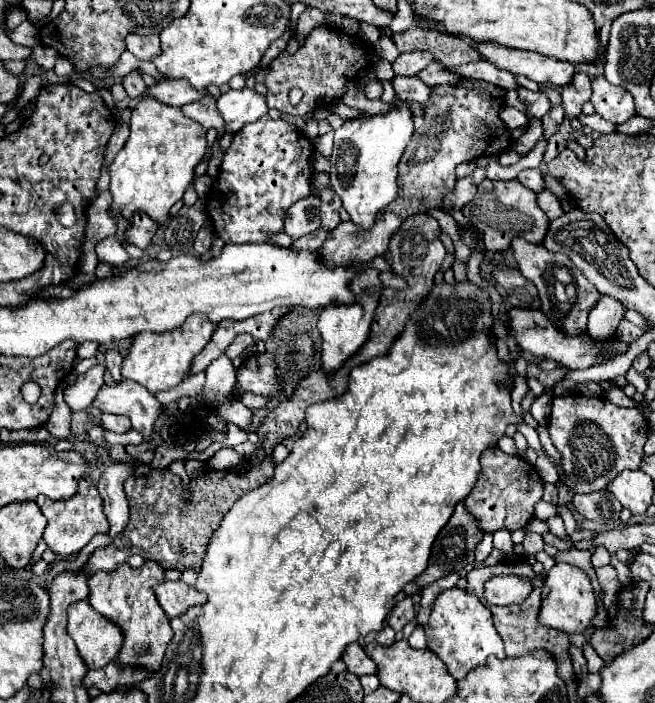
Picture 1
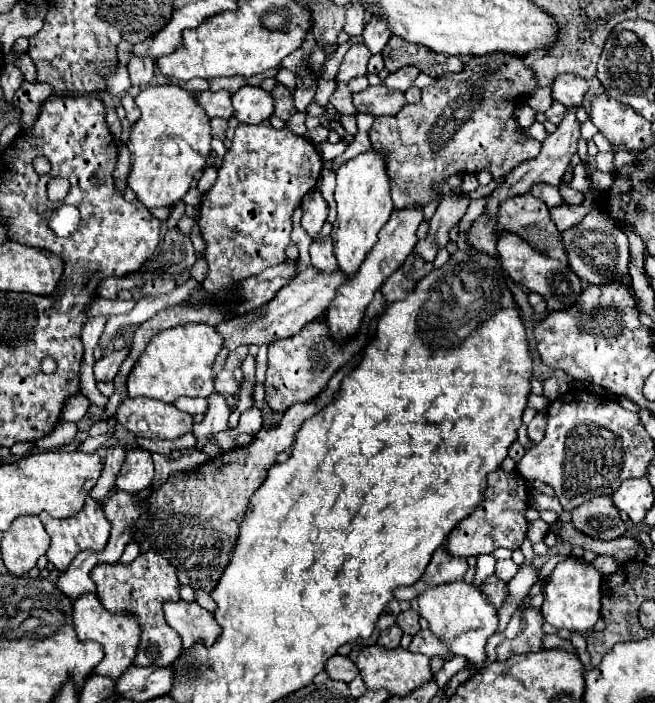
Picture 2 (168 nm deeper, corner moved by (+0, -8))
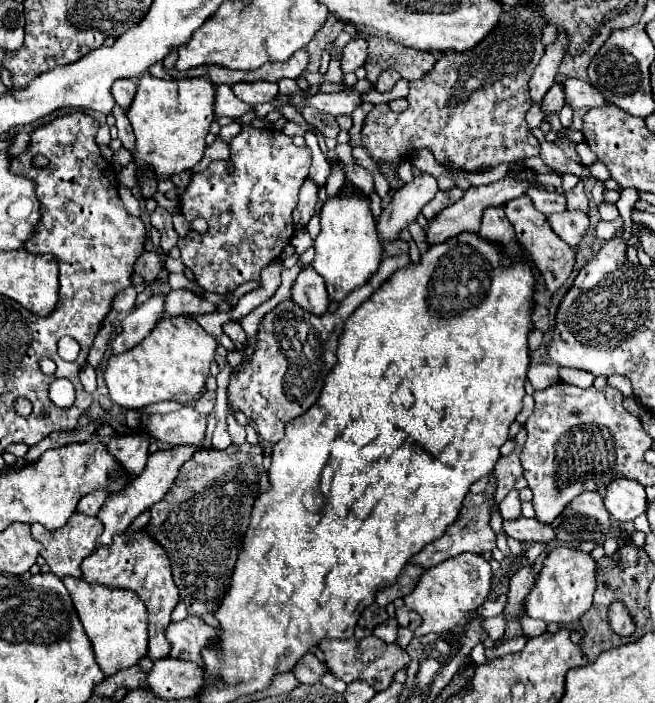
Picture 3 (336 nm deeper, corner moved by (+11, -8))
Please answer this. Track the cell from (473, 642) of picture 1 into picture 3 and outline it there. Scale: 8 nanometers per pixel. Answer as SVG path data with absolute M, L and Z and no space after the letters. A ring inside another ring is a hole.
M464 552L460 556L454 556L452 560L444 560L444 564L438 564L420 576L416 588L404 596L404 604L418 612L422 616L422 626L414 630L414 636L424 636L428 632L444 634L452 630L456 624L464 624L470 620L480 604L488 598L490 592L490 580L492 580L492 570L490 564L474 552Z

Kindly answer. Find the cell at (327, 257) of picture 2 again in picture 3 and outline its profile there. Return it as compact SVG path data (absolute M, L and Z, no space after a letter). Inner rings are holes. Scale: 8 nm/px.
M312 266L302 270L292 286L292 300L300 304L306 312L312 312L314 316L326 314L328 310L328 294L324 288L324 280L314 272Z

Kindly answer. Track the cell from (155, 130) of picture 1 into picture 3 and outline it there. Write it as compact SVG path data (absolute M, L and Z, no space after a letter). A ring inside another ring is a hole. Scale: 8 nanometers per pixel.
M148 72L142 74L134 102L126 114L136 134L136 166L152 166L158 180L168 180L172 174L194 168L206 150L204 138L214 120L214 94L216 86L206 76L162 80Z

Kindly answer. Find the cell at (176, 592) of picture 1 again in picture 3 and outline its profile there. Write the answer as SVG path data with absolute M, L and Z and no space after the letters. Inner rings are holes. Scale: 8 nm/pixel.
M188 616L182 622L172 622L166 628L166 638L172 646L170 656L176 660L188 660L198 666L204 666L204 660L200 656L202 648L216 642L216 630L208 626L202 618Z

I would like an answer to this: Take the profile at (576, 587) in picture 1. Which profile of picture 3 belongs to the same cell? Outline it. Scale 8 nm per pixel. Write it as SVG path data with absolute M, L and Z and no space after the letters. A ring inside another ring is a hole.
M558 546L544 558L542 570L536 576L536 586L526 598L526 616L556 624L574 624L592 606L592 594L596 590L596 560L578 550Z

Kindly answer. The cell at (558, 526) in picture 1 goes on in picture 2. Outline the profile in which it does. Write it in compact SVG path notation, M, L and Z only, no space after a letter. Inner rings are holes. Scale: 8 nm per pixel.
M539 518L539 520L535 520L535 522L529 522L527 538L531 540L531 544L541 542L541 540L545 538L545 534L547 534L547 524L545 524L541 518Z

